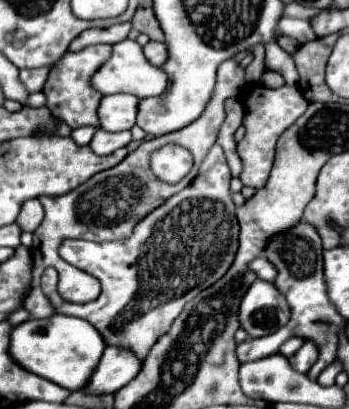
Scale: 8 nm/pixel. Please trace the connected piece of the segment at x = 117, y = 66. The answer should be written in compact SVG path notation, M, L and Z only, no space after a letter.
M124 39L118 45L114 45L112 57L92 75L92 87L103 96L112 95L112 93L130 93L143 99L161 95L166 85L168 85L166 73L160 67L150 65L142 55L142 47L132 39Z

